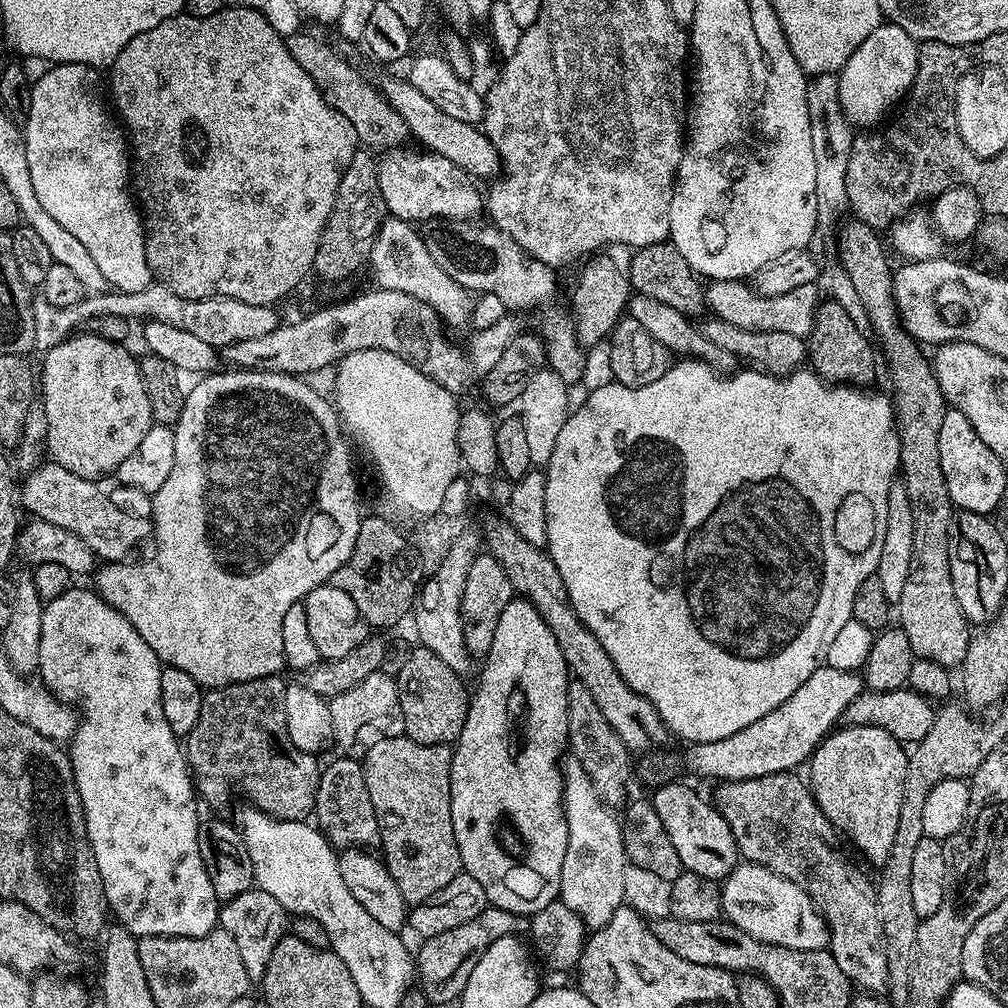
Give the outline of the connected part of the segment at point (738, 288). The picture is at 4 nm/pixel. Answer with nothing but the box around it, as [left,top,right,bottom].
[704,280,822,338]

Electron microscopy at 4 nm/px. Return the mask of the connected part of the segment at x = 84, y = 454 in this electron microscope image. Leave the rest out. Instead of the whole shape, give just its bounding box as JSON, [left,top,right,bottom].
[38,334,154,481]

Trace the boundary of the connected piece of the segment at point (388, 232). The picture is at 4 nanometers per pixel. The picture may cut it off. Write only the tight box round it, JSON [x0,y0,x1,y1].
[367,219,473,325]

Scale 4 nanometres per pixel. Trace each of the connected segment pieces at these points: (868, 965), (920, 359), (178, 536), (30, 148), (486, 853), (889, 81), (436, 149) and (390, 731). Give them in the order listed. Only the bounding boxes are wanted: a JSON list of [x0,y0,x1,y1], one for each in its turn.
[[714,771,888,993],[838,218,970,670],[95,370,362,690],[22,64,154,292],[450,598,570,918],[838,22,918,130],[378,75,501,178],[328,670,404,758]]

